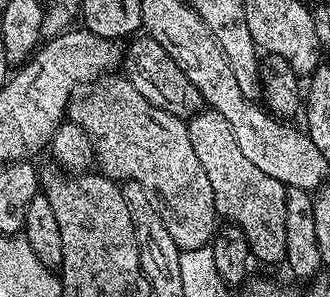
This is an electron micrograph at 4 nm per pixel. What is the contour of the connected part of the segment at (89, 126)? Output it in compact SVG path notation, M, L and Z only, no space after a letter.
M106 73L100 79L93 80L80 93L74 94L69 100L67 115L87 133L93 146L96 166L101 166L98 167L100 174L108 175L114 181L150 181L149 179L157 175L155 195L162 204L165 202L169 206L167 222L177 247L180 247L182 251L190 251L210 246L219 227L219 216L215 209L215 193L211 193L211 181L207 181L207 173L204 172L203 165L195 154L195 148L191 145L189 124L186 120L151 105L135 89L132 81L121 73Z

